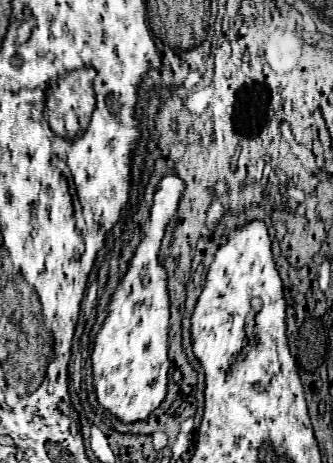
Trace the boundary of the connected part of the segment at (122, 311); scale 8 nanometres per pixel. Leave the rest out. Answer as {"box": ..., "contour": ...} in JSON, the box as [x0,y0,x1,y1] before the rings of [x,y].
{"box":[93,213,171,423],"contour":[[[169,213],[159,215],[159,219],[151,219],[147,233],[143,241],[137,247],[137,253],[133,255],[129,263],[127,275],[121,279],[117,291],[113,293],[111,305],[109,305],[109,315],[95,339],[95,349],[93,349],[93,383],[97,391],[99,403],[117,415],[125,423],[135,423],[141,419],[147,419],[165,399],[167,391],[167,371],[169,371],[169,359],[167,359],[167,349],[169,349],[169,319],[170,300],[167,293],[167,273],[163,265],[159,263],[159,245],[163,239],[163,231],[167,221],[171,219]]]}

